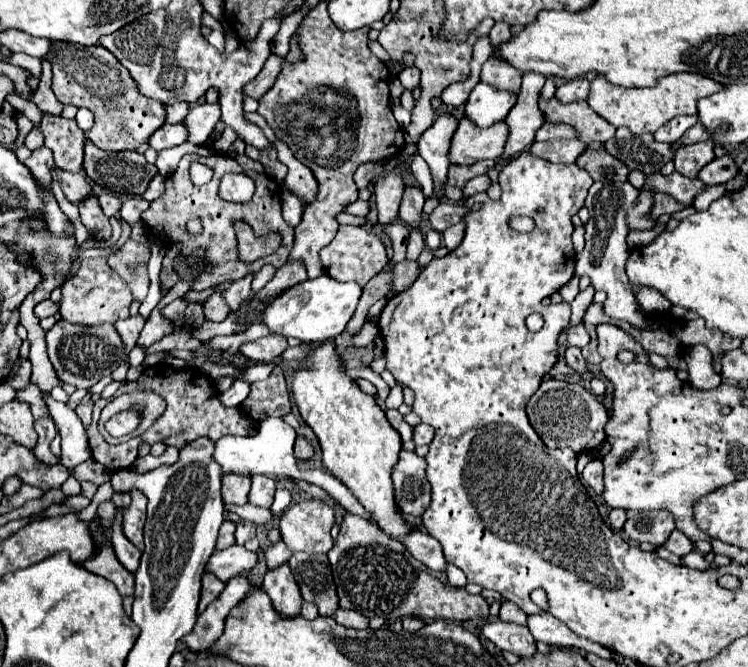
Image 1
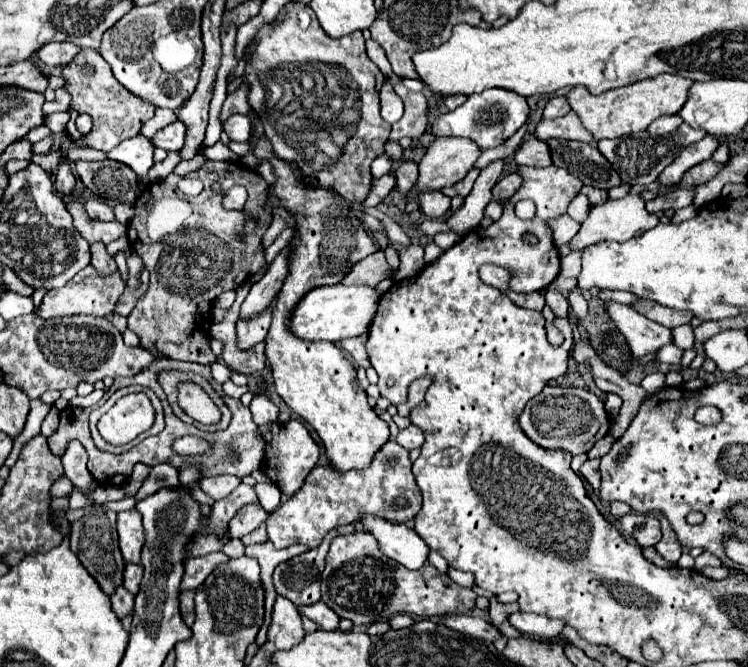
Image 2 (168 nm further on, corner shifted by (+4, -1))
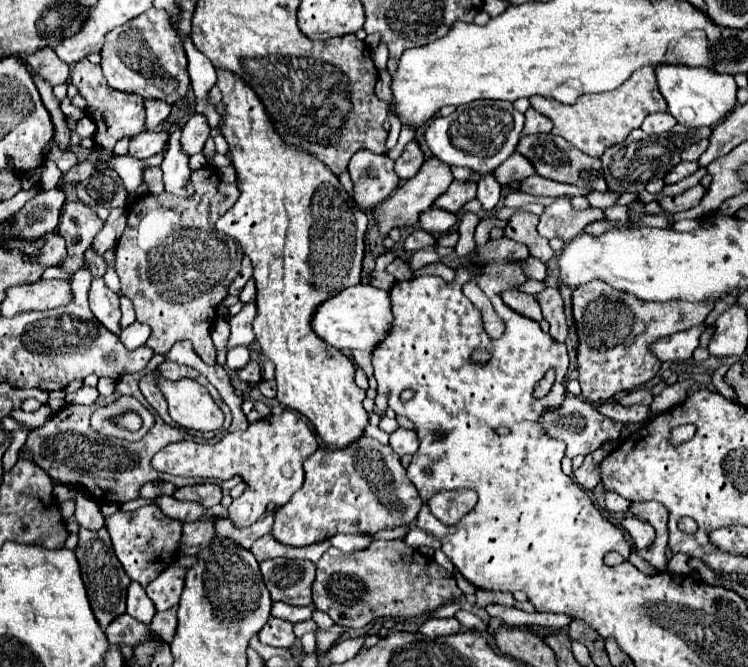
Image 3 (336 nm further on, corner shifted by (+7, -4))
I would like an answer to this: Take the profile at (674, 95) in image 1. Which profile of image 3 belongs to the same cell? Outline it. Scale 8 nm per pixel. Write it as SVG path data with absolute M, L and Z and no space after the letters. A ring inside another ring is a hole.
M645 67L639 69L633 79L625 81L625 85L609 91L609 93L593 93L581 97L573 105L559 103L549 97L531 97L531 107L539 113L547 115L553 121L553 133L565 137L573 147L581 149L591 157L601 157L601 153L615 143L621 143L633 129L641 127L643 119L657 111L667 111L667 101L659 91L655 71Z

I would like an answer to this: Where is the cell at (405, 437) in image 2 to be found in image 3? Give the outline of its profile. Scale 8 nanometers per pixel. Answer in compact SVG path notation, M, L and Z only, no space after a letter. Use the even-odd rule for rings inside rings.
M397 429L395 433L391 433L389 445L397 455L413 455L419 447L419 439L413 429Z

